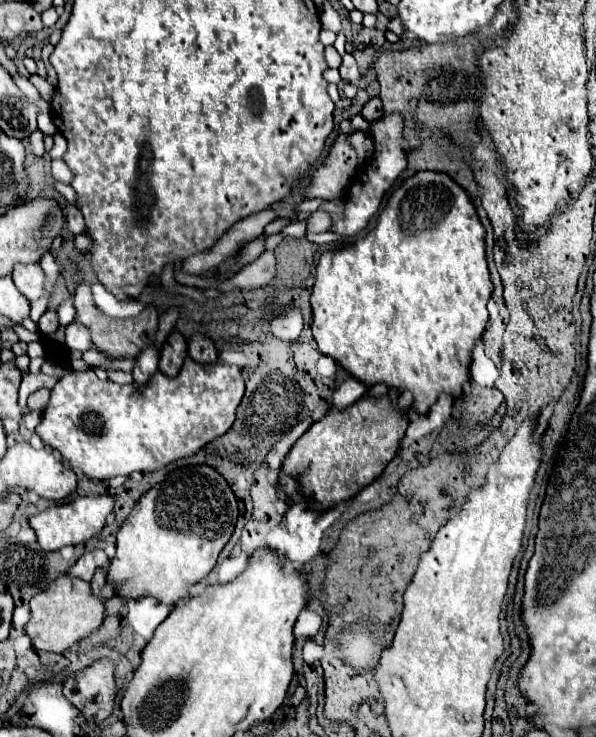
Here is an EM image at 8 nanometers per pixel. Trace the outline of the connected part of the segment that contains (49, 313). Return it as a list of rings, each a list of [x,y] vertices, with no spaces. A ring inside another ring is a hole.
[[[46,310],[44,314],[42,314],[42,318],[38,320],[38,328],[40,328],[40,332],[44,334],[44,336],[52,336],[56,330],[58,330],[58,314],[54,312],[54,310]]]

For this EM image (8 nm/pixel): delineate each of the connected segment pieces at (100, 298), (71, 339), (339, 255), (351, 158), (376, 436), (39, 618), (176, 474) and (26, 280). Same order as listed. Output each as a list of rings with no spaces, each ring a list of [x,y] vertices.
[[[88,280],[94,292],[94,302],[96,306],[100,306],[104,310],[104,314],[108,316],[116,316],[116,318],[128,318],[134,316],[138,312],[142,312],[144,302],[136,302],[136,300],[118,300],[114,294],[110,294],[98,280]]]
[[[72,322],[70,326],[66,326],[66,346],[70,350],[80,350],[80,352],[90,350],[94,346],[90,338],[90,330],[80,322]]]
[[[418,172],[406,178],[402,186],[390,194],[388,204],[380,212],[376,226],[366,236],[358,238],[352,246],[346,246],[340,250],[328,250],[318,260],[316,282],[312,288],[310,304],[312,304],[312,314],[314,314],[312,334],[314,334],[314,340],[318,342],[320,352],[326,356],[332,356],[340,366],[344,366],[360,382],[366,382],[366,384],[384,382],[398,390],[410,390],[414,394],[416,412],[428,410],[428,406],[432,406],[442,392],[458,396],[462,392],[462,384],[468,380],[468,366],[470,366],[470,354],[472,354],[474,342],[484,332],[486,322],[488,322],[486,302],[490,298],[490,274],[488,274],[486,256],[484,256],[484,236],[486,232],[476,214],[474,204],[470,202],[468,194],[448,174]]]
[[[338,138],[322,166],[314,172],[310,186],[306,188],[306,198],[336,200],[342,198],[358,167],[357,153],[352,150],[348,138]]]
[[[362,396],[348,408],[330,408],[326,416],[314,422],[296,440],[284,458],[282,476],[292,474],[298,480],[306,500],[310,500],[318,510],[330,510],[338,502],[354,498],[364,486],[368,486],[368,482],[374,482],[384,472],[386,464],[398,454],[406,428],[408,418],[396,404],[390,404],[390,396]]]
[[[62,574],[44,592],[36,594],[30,608],[32,618],[26,624],[26,634],[32,638],[34,648],[50,652],[68,650],[72,644],[94,632],[104,620],[104,598],[92,594],[90,582],[70,574]]]
[[[208,464],[176,468],[176,470],[172,470],[172,472],[166,476],[164,482],[156,484],[154,488],[150,488],[150,490],[148,490],[148,492],[146,492],[146,494],[134,504],[130,516],[128,516],[128,518],[124,520],[124,524],[120,526],[120,530],[118,530],[118,534],[116,534],[116,556],[114,556],[114,560],[110,562],[108,578],[116,584],[116,592],[118,592],[120,596],[124,596],[124,598],[154,596],[154,598],[158,598],[160,602],[174,606],[178,600],[186,600],[186,598],[188,598],[188,584],[196,584],[198,580],[206,578],[206,576],[210,574],[210,570],[216,566],[216,560],[218,560],[222,548],[226,546],[226,542],[230,540],[230,536],[232,536],[232,532],[234,532],[234,526],[236,526],[236,520],[238,520],[238,514],[240,514],[240,510],[238,510],[238,500],[236,500],[234,492],[230,490],[230,484],[224,480],[224,476],[222,476],[218,470],[214,470],[214,468],[208,466]]]
[[[38,264],[32,266],[16,266],[12,272],[12,280],[16,288],[30,300],[38,300],[44,296],[44,284],[46,284],[46,274]]]

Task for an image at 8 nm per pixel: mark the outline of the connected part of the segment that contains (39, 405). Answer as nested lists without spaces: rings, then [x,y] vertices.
[[[46,388],[36,390],[36,392],[30,394],[30,398],[28,398],[28,408],[42,412],[42,410],[46,408],[46,404],[48,404],[48,398],[50,398],[50,392],[48,392]]]

